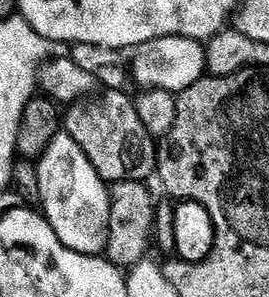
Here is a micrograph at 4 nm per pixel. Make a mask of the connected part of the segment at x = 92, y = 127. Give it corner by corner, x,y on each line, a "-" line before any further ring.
107,91
100,99
88,97
80,102
72,103
66,108
67,127
66,134
77,141
77,145
89,157
93,169
102,177
104,183
114,185
122,183
124,179
134,176
138,167
143,167
147,163
147,158
153,155
153,139
147,134
145,125
141,125
141,117
137,117
134,98
123,91

